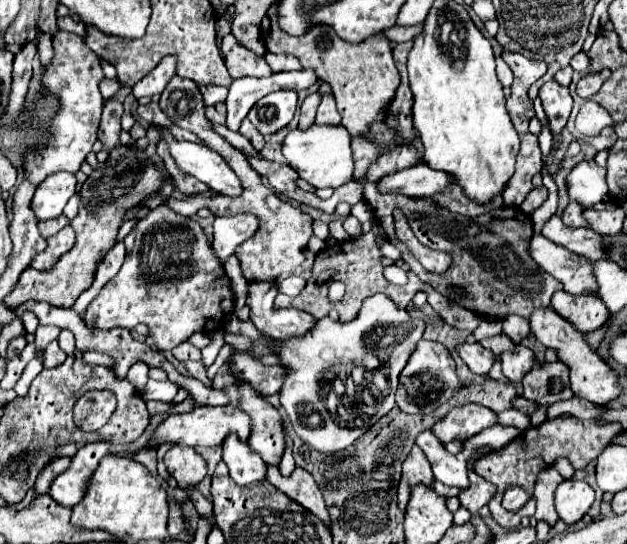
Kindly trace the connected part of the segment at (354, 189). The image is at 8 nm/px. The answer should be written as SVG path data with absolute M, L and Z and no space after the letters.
M352 179L349 183L335 189L331 197L337 201L337 204L347 202L354 205L363 197L363 185Z

